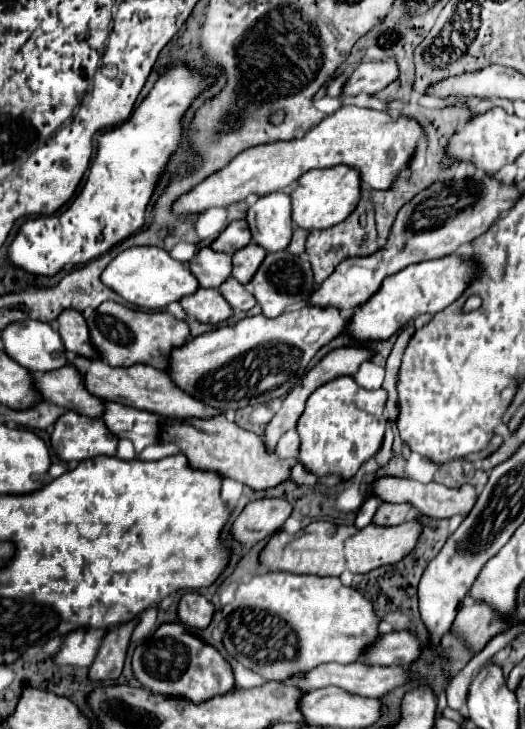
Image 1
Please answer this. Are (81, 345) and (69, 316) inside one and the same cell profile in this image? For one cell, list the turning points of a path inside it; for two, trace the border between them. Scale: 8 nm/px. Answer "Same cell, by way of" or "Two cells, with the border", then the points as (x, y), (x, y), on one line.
Same cell, by way of (64, 333)

